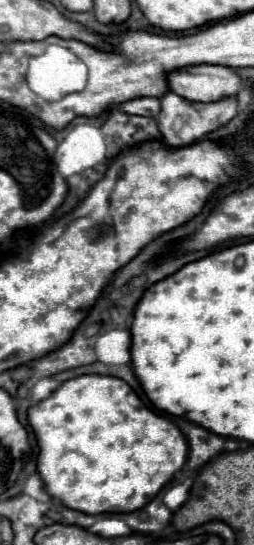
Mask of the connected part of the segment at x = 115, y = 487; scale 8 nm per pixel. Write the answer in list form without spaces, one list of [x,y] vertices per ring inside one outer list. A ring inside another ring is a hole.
[[[80,375],[68,379],[48,399],[28,409],[28,421],[38,439],[38,473],[46,483],[46,491],[66,507],[88,515],[142,509],[186,463],[186,437],[182,437],[178,425],[154,413],[140,401],[132,387],[118,377]]]

